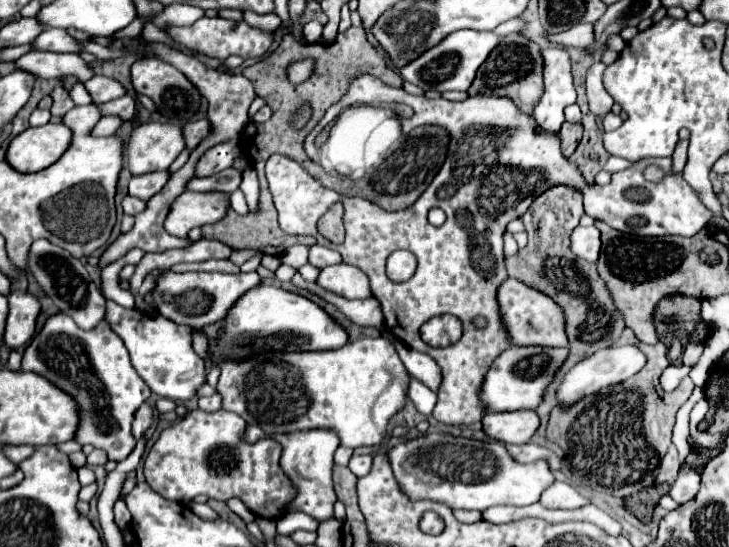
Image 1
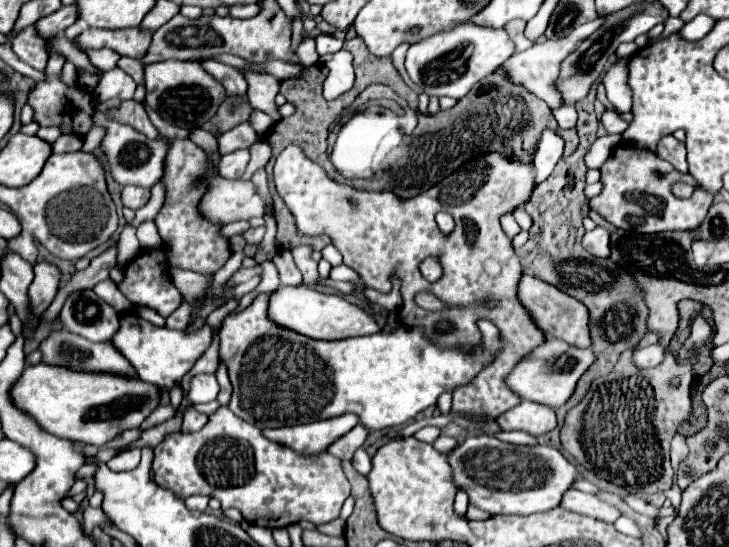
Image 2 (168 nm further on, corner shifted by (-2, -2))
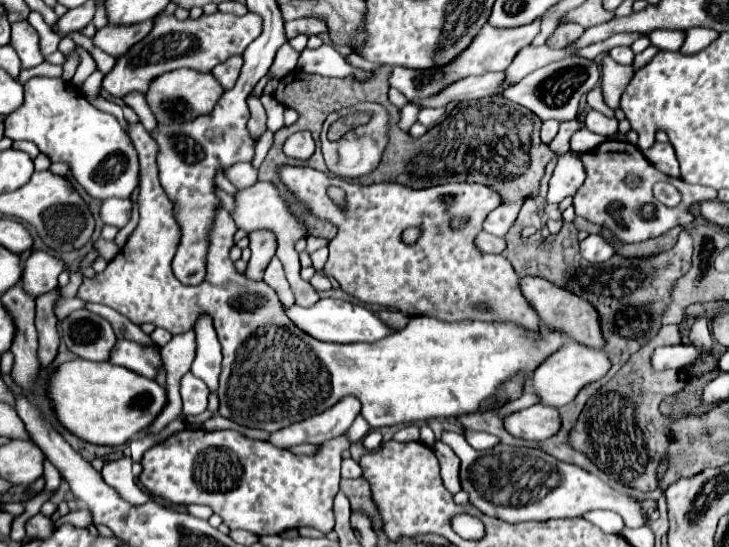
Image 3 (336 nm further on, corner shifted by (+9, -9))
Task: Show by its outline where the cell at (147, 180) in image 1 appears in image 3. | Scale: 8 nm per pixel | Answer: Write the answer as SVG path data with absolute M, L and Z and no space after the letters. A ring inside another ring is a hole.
M104 199L100 207L100 219L104 225L114 225L122 229L130 221L130 199Z

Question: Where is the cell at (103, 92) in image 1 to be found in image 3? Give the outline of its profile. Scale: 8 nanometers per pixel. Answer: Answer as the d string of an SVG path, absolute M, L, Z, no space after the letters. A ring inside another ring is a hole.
M160 13L156 17L154 29L140 43L132 45L126 55L116 59L116 65L108 75L104 75L104 89L114 97L124 97L126 93L140 91L146 93L152 79L174 69L196 69L210 73L218 63L224 63L232 55L242 55L244 49L262 33L262 17L258 13L246 13L242 17L232 13L212 13L200 15L198 19L176 19L174 15Z

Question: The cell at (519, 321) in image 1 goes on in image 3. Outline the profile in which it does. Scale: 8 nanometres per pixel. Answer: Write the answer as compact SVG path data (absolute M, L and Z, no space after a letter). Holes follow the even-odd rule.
M524 277L522 279L522 293L528 299L528 303L532 303L532 307L538 311L538 315L546 327L556 327L560 331L568 331L568 335L574 341L584 343L588 347L602 349L606 345L606 339L600 329L600 315L590 301L574 295L572 291L568 291L564 287L554 285L552 281L548 281L544 277Z

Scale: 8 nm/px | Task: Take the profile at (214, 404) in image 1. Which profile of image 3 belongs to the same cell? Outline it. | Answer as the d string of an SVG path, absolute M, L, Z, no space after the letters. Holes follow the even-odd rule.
M208 317L196 323L196 359L192 363L192 373L206 381L210 391L218 389L218 375L220 375L220 343L216 339L216 331L212 329L212 321Z

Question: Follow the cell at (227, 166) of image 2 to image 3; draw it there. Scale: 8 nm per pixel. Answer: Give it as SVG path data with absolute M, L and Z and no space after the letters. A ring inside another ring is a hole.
M236 163L236 167L226 171L226 177L238 189L246 189L246 187L252 187L258 181L258 169L254 169L252 163Z

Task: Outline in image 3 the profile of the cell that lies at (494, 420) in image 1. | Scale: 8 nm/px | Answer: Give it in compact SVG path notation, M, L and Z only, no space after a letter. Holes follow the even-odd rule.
M542 403L506 417L508 433L526 441L544 441L556 435L560 431L560 425L562 425L562 419L558 409Z

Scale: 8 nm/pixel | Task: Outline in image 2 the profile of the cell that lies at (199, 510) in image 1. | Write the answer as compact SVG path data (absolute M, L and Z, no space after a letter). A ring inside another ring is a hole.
M195 495L185 500L185 505L193 511L204 511L209 503L210 498L207 496Z

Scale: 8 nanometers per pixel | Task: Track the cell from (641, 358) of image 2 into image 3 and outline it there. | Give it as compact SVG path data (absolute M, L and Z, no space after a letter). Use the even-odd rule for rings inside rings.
M674 345L674 347L660 347L652 355L652 367L660 369L688 369L700 359L700 349L694 345Z

